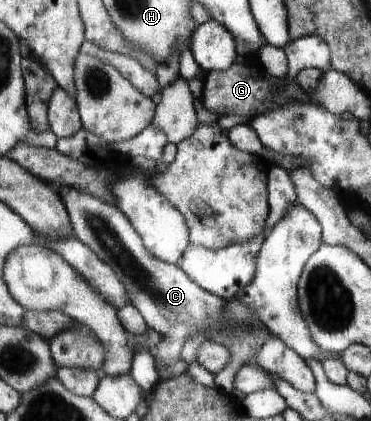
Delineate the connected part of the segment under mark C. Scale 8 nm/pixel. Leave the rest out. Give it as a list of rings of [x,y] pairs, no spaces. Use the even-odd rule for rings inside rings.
[[[48,182],[66,207],[74,226],[75,236],[86,246],[91,247],[102,262],[117,274],[123,282],[131,304],[140,312],[148,327],[162,336],[162,341],[154,348],[155,364],[158,367],[171,367],[176,364],[184,342],[197,330],[211,326],[216,339],[212,342],[226,346],[231,352],[231,360],[218,374],[215,374],[216,386],[227,395],[233,394],[234,385],[229,383],[235,372],[270,338],[276,337],[266,329],[246,331],[245,329],[226,329],[223,326],[225,300],[202,290],[188,275],[175,264],[156,258],[147,248],[129,218],[114,204],[85,193],[76,187],[59,187]]]

